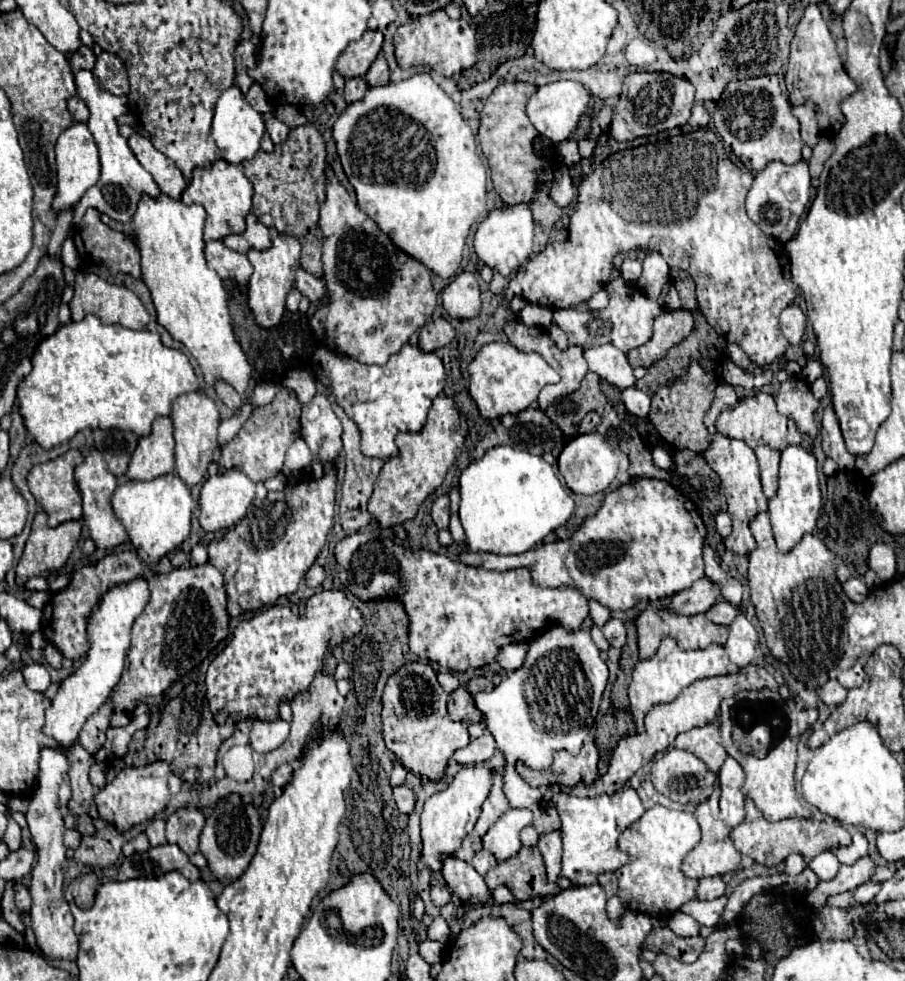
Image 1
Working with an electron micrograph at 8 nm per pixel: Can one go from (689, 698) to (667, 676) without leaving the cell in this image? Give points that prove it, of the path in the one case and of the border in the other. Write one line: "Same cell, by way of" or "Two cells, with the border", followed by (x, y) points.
Two cells, with the border (634, 733), (644, 733), (645, 716), (656, 705), (671, 703), (688, 685), (700, 679), (706, 679)

